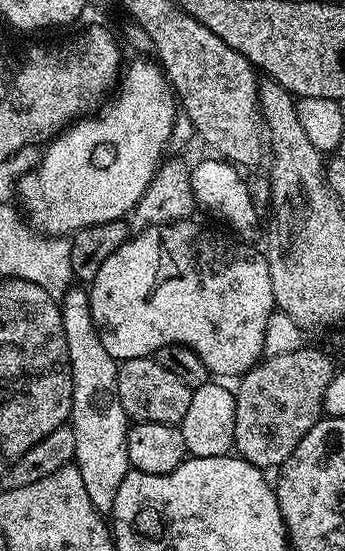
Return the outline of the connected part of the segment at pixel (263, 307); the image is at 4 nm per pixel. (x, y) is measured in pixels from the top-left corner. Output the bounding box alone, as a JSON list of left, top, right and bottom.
[87,220,276,380]

